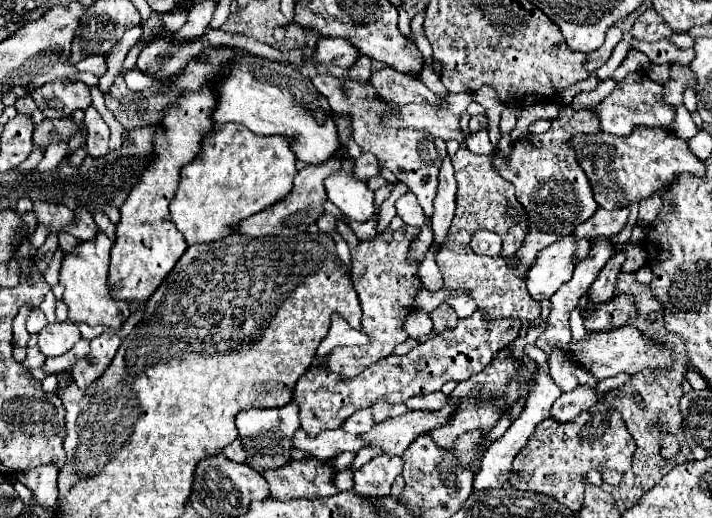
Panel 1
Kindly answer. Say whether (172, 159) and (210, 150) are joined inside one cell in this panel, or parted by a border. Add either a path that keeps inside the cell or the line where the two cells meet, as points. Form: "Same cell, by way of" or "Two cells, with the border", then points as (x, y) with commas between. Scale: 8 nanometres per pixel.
Two cells, with the border (185, 238), (177, 230), (173, 222), (170, 221), (169, 204), (175, 197), (181, 168), (195, 158), (201, 151), (203, 138), (214, 130)

